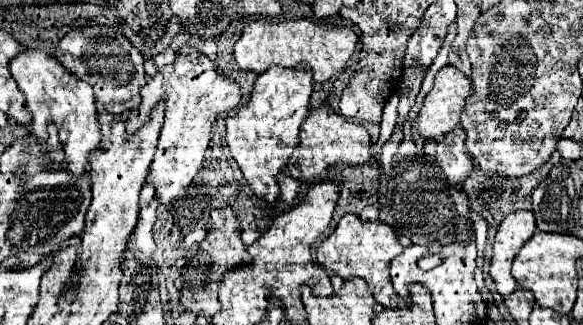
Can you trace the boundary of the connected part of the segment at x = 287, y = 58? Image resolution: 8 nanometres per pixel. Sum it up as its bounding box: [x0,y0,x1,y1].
[234,19,358,85]

